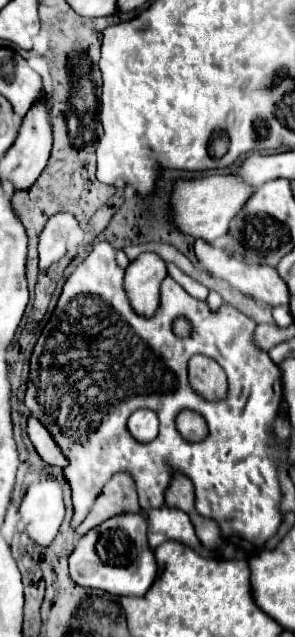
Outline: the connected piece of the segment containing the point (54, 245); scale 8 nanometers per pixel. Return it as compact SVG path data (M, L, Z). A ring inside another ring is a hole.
M55 213L39 235L39 267L47 269L67 253L67 235L75 229L71 213Z

